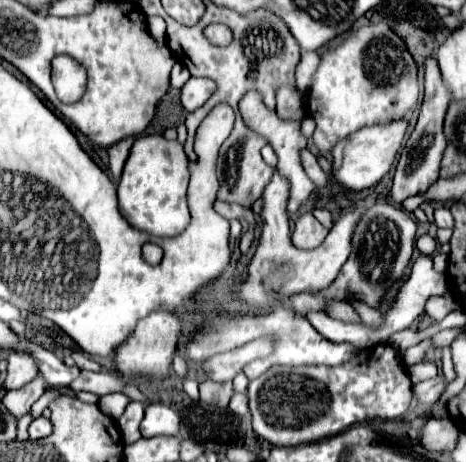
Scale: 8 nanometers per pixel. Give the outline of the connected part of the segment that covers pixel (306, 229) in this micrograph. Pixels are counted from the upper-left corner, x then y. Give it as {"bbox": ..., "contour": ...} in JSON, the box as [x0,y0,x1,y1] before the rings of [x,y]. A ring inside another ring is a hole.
{"bbox":[291,212,327,248],"contour":[[[311,212],[301,214],[295,220],[295,228],[291,232],[291,242],[297,248],[317,248],[325,236],[327,236],[327,228],[319,224],[319,220],[315,216],[311,216]]]}

